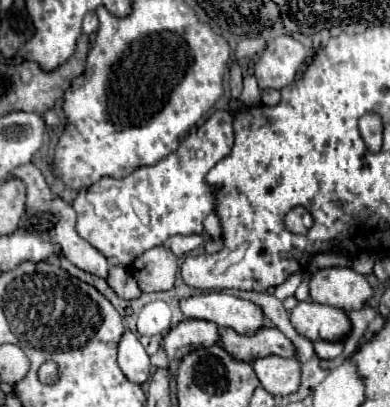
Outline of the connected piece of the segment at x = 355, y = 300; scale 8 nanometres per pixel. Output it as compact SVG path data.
M350 267L318 269L310 281L312 301L344 311L362 309L372 293L374 291L366 277Z

